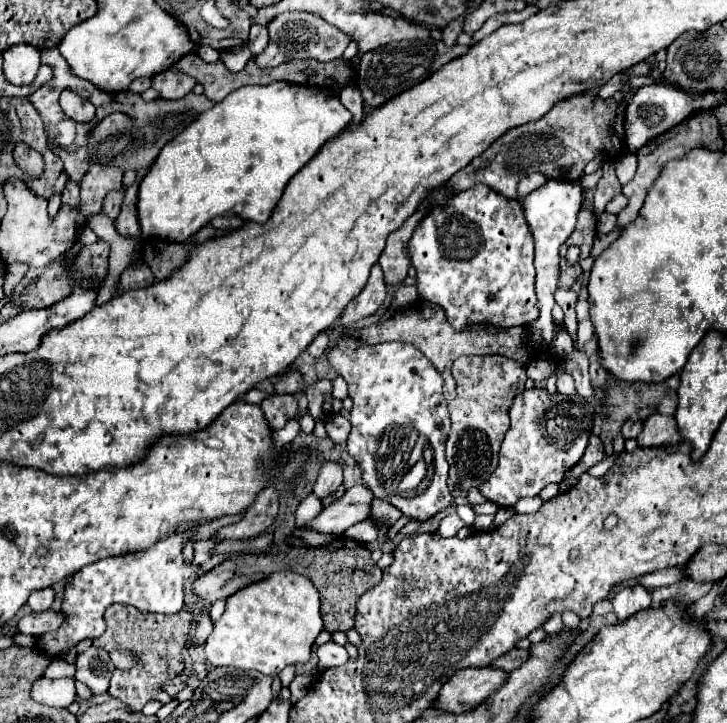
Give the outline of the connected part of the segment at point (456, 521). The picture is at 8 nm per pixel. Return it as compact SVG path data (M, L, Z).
M448 513L448 515L440 521L440 527L438 527L436 535L442 535L442 537L454 537L462 527L464 527L464 523L460 521L460 517L458 517L456 513Z

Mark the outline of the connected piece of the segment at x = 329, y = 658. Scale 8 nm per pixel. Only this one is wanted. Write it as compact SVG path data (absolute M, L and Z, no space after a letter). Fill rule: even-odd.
M328 641L326 645L318 647L316 655L318 655L318 659L320 659L318 665L320 665L322 669L338 667L338 665L344 665L344 663L348 661L348 653L346 653L346 649L344 649L342 645L334 643L334 641Z

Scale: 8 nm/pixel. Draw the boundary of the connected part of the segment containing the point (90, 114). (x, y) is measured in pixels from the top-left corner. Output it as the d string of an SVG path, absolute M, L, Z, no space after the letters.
M62 91L60 105L62 105L62 111L74 121L90 121L96 115L96 107L88 99L74 95L74 91Z

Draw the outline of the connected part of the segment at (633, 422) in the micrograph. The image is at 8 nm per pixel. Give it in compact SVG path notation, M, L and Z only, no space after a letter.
M630 419L622 425L622 437L624 439L636 439L640 431L642 431L642 421L638 421L638 419Z

